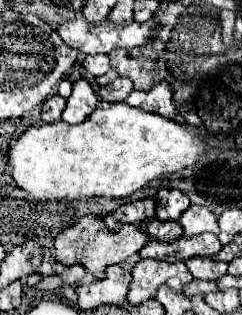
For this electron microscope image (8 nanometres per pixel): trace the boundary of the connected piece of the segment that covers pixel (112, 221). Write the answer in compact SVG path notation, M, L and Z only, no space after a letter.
M140 199L140 201L134 201L134 203L120 205L114 213L106 215L104 221L106 221L108 229L118 231L120 225L124 225L124 223L138 223L138 221L152 219L152 217L156 217L154 199Z

